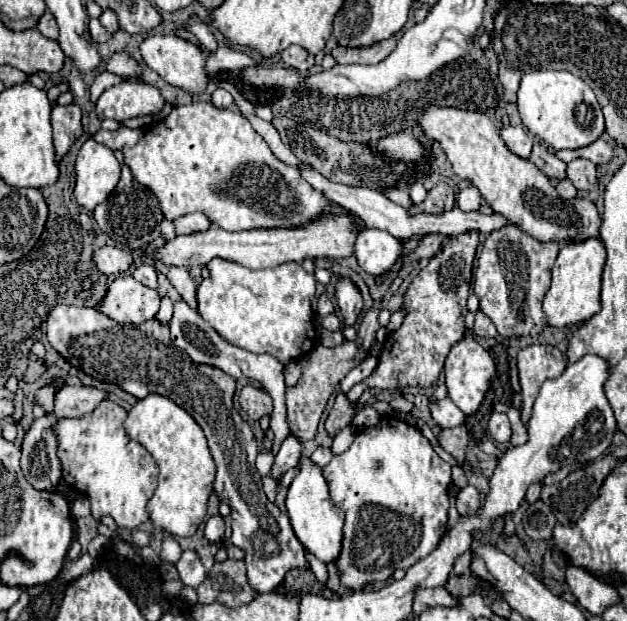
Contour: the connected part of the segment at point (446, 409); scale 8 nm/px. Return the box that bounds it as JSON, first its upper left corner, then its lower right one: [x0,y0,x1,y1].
[429,397,465,429]

